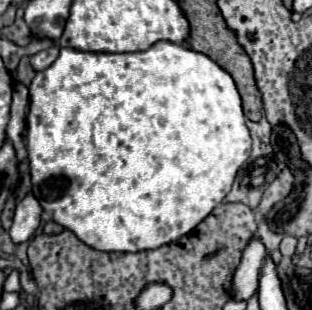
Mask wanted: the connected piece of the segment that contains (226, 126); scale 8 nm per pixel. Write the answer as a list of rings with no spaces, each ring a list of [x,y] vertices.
[[[156,42],[152,48],[144,50],[144,52],[132,52],[132,54],[108,54],[108,52],[82,52],[82,50],[74,50],[74,48],[60,48],[60,54],[58,58],[46,68],[46,70],[40,70],[36,72],[32,84],[30,84],[30,106],[28,106],[28,116],[26,116],[26,150],[28,150],[28,160],[30,166],[30,176],[32,176],[32,192],[36,196],[36,200],[40,202],[40,206],[52,214],[54,222],[58,222],[60,226],[72,230],[86,246],[94,248],[94,250],[102,250],[102,252],[142,252],[142,250],[154,250],[154,248],[160,248],[164,244],[170,244],[182,236],[186,236],[188,232],[192,232],[222,200],[224,196],[230,192],[232,188],[232,182],[236,178],[236,172],[240,170],[240,166],[248,160],[250,156],[250,132],[248,132],[248,126],[246,126],[246,118],[244,118],[244,112],[242,112],[242,100],[240,100],[240,94],[238,94],[238,88],[232,80],[232,76],[222,70],[214,60],[210,60],[208,56],[200,54],[200,52],[194,52],[186,46],[180,46],[180,44],[174,44],[174,42]]]

